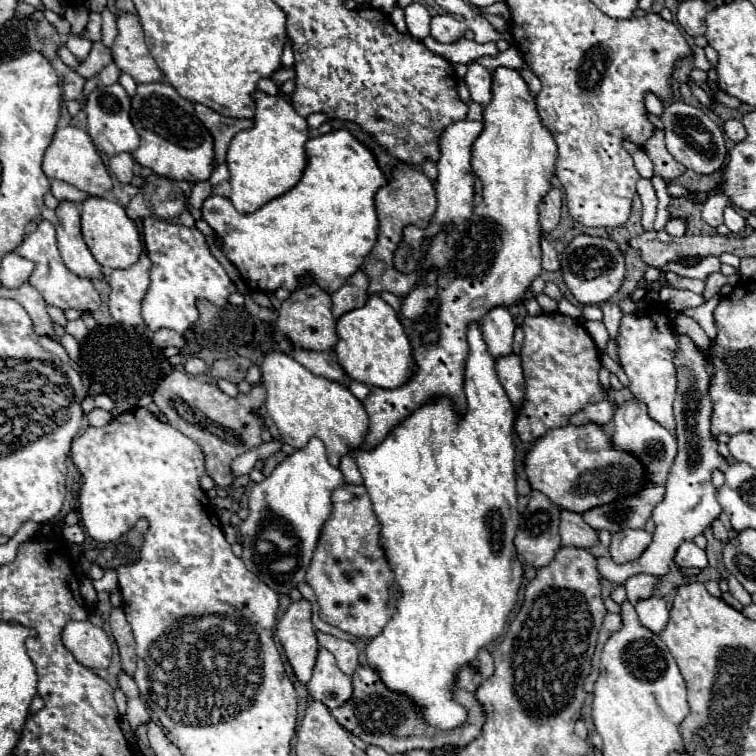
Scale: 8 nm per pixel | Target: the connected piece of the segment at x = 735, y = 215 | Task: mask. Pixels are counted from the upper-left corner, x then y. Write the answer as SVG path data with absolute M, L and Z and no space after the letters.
M727 207L725 209L725 225L735 233L741 235L745 231L745 219L741 217L741 213L735 207Z

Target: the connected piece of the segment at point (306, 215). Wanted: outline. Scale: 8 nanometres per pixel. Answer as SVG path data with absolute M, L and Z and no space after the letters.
M337 129L327 135L319 135L307 141L307 167L301 181L285 195L269 201L259 211L243 215L225 197L211 195L203 203L203 221L207 221L223 239L223 253L239 269L243 279L255 291L275 293L279 287L287 291L297 291L301 279L311 277L323 291L333 295L337 287L345 285L345 279L363 265L367 253L377 243L377 213L375 213L375 193L387 183L387 177L377 165L373 151L359 143L349 129Z

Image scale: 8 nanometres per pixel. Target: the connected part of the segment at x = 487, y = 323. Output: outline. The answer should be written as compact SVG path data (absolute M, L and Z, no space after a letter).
M495 307L491 309L483 321L481 321L481 333L487 345L487 351L499 359L511 353L511 343L513 343L513 317L505 307Z

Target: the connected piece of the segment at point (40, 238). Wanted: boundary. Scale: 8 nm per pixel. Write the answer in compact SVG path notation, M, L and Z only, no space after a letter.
M39 221L37 229L31 235L27 235L25 241L15 251L21 257L31 259L35 263L35 271L29 277L29 283L43 293L43 299L47 301L47 305L55 305L61 309L79 309L79 311L97 311L99 309L101 299L99 299L99 293L95 291L93 283L89 279L81 279L81 277L73 275L65 267L65 263L59 255L57 243L55 243L55 225L53 223Z

